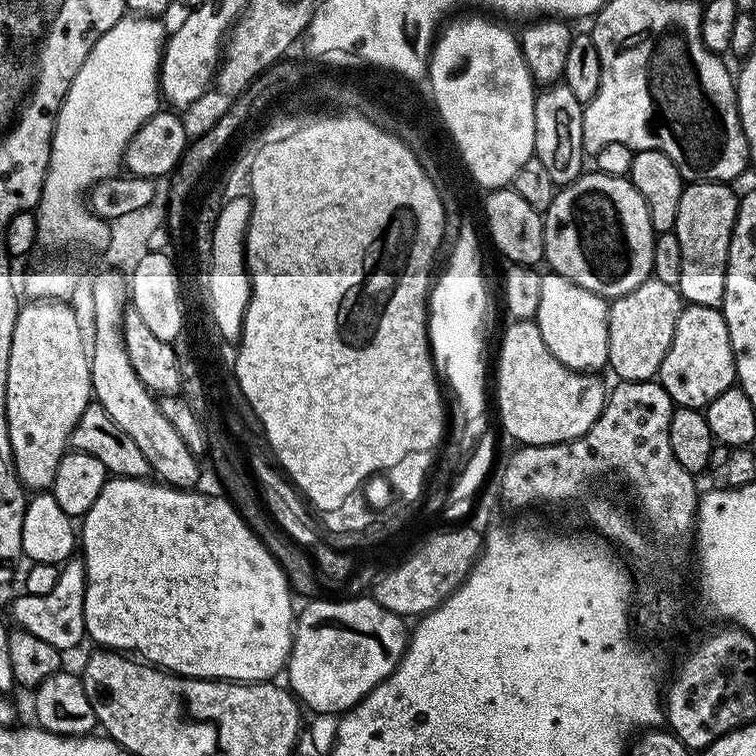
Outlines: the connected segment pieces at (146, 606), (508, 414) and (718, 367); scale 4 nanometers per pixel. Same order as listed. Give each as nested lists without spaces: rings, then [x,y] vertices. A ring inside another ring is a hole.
[[[118,476],[104,483],[102,494],[94,498],[94,506],[82,518],[78,532],[78,544],[84,553],[82,559],[86,570],[86,598],[84,613],[87,639],[104,650],[115,650],[125,654],[135,654],[155,667],[162,668],[177,676],[190,676],[194,680],[230,680],[233,682],[268,682],[285,671],[288,655],[292,652],[294,631],[294,593],[288,586],[279,562],[266,550],[266,546],[248,526],[236,510],[235,504],[223,495],[207,496],[201,490],[174,488],[170,484],[157,482],[152,478],[135,480]]]
[[[512,320],[500,340],[500,365],[496,368],[496,404],[500,407],[500,424],[513,436],[517,445],[561,444],[567,440],[577,440],[602,414],[604,403],[608,401],[609,389],[596,374],[576,372],[568,368],[542,342],[538,326],[531,320]]]
[[[697,304],[681,307],[678,326],[674,326],[674,342],[670,342],[666,358],[662,358],[658,382],[670,394],[673,405],[701,410],[737,383],[730,330],[726,330],[726,318],[720,308]]]

